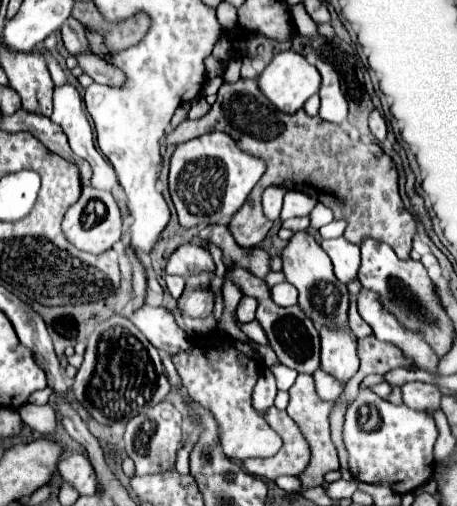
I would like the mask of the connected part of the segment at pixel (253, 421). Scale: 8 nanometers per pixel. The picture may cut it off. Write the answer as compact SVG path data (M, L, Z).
M201 339L187 353L177 353L173 357L177 373L189 397L201 407L209 409L219 425L219 441L229 459L245 461L253 457L271 457L279 451L279 435L259 417L251 405L253 387L263 371L263 361L239 351L233 343L219 339Z

